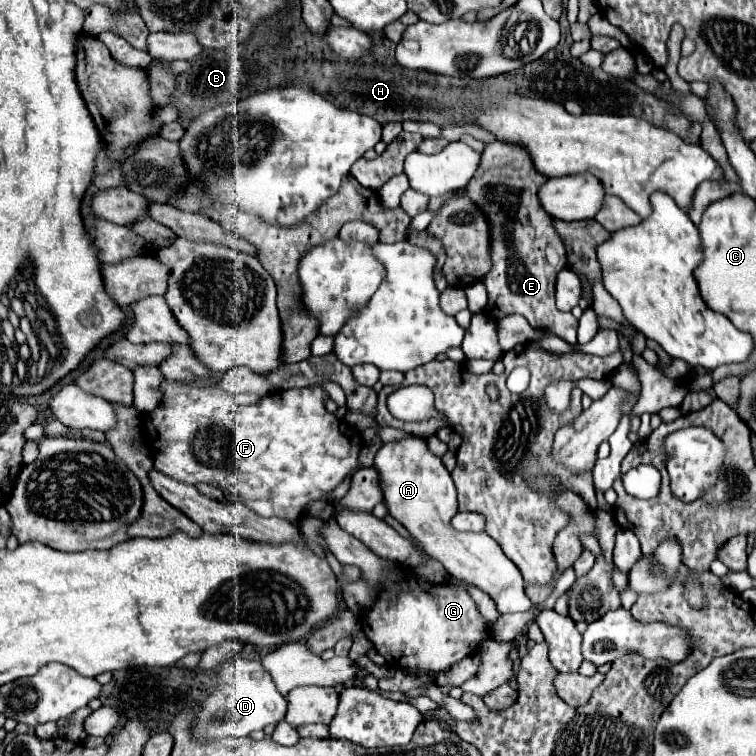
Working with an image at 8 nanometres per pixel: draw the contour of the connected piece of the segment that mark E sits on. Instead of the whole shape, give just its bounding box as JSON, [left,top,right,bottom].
[464,141,576,343]

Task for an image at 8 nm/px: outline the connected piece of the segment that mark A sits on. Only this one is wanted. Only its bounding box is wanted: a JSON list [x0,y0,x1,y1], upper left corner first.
[374,437,536,613]

